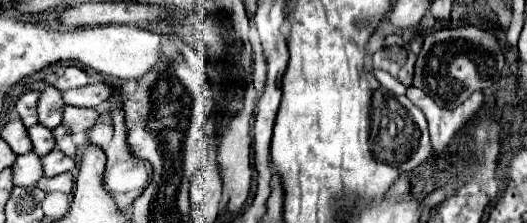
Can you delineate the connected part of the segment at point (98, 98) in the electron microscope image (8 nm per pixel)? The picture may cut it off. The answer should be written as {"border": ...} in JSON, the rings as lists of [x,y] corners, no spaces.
{"border":[[[91,83],[79,89],[69,89],[63,93],[63,101],[75,107],[99,107],[111,97],[111,87],[105,83]]]}

